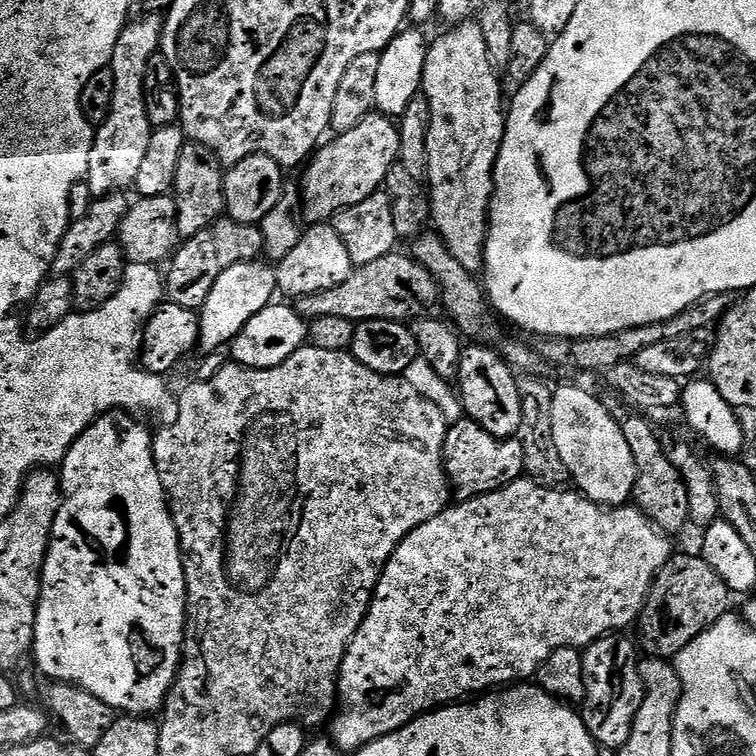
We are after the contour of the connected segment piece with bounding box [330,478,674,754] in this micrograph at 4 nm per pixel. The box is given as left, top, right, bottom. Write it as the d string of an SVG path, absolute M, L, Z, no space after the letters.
M531 478L515 480L514 483L485 496L453 503L445 508L442 514L430 518L430 522L418 526L398 546L398 550L394 550L384 567L384 573L380 576L370 610L358 634L354 634L354 642L350 642L340 667L338 707L330 720L330 739L341 753L359 753L367 744L372 744L386 734L397 732L402 726L426 712L467 701L489 690L500 690L517 682L531 681L539 673L541 666L548 661L550 654L554 654L554 650L583 650L598 638L628 630L631 624L633 627L639 621L640 612L648 601L648 592L652 589L656 575L674 555L672 544L668 541L671 539L635 506L605 508L603 504L595 504L579 491L563 492L564 490L563 487L549 486Z

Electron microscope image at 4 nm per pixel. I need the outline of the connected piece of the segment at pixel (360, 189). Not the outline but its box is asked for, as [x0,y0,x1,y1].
[303,114,401,225]

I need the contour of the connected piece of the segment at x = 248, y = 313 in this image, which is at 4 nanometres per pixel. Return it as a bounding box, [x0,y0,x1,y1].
[199,260,277,352]

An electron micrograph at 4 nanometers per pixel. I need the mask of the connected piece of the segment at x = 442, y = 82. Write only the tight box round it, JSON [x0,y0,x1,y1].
[422,22,506,274]

